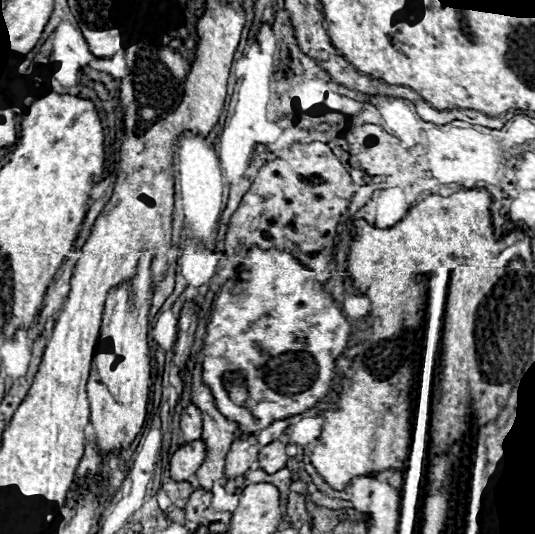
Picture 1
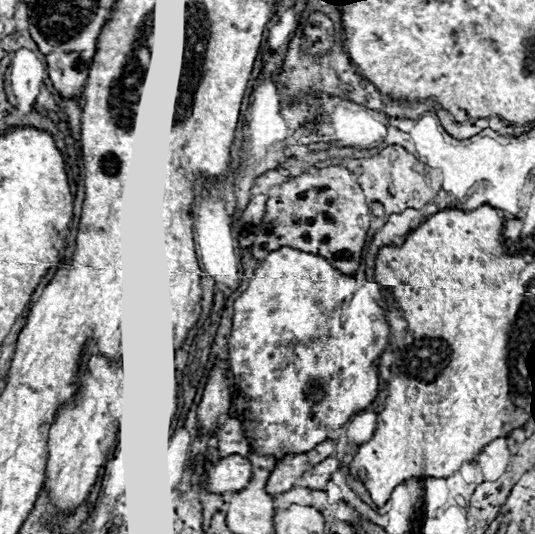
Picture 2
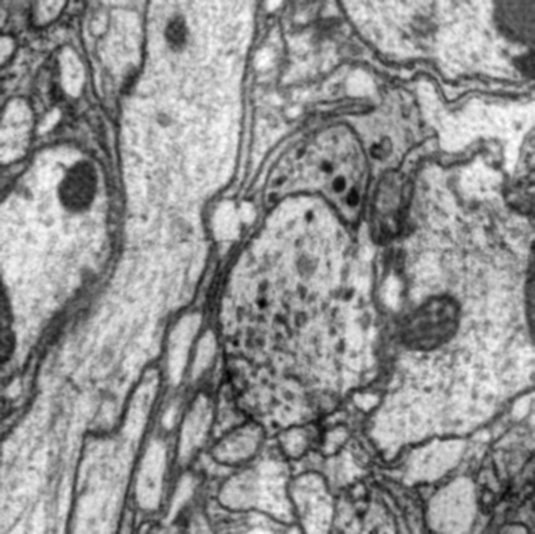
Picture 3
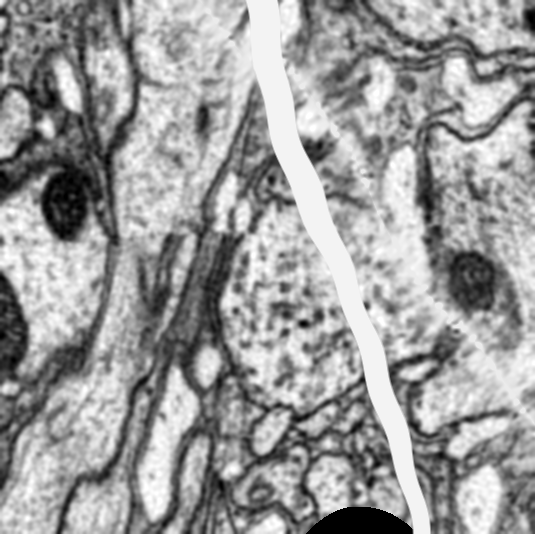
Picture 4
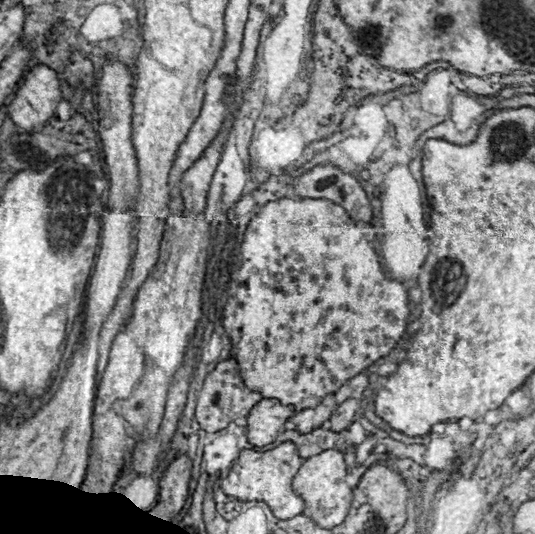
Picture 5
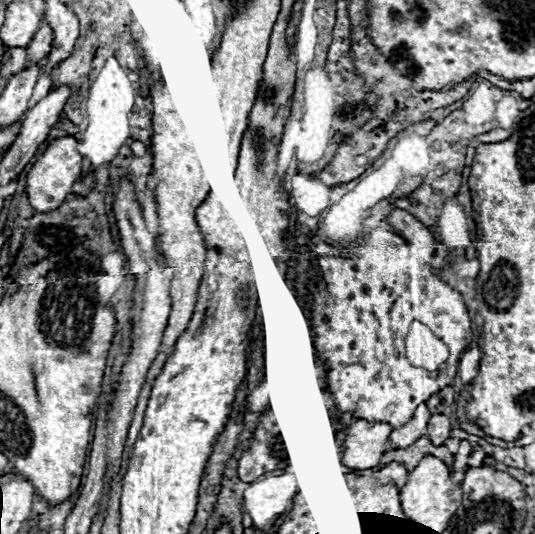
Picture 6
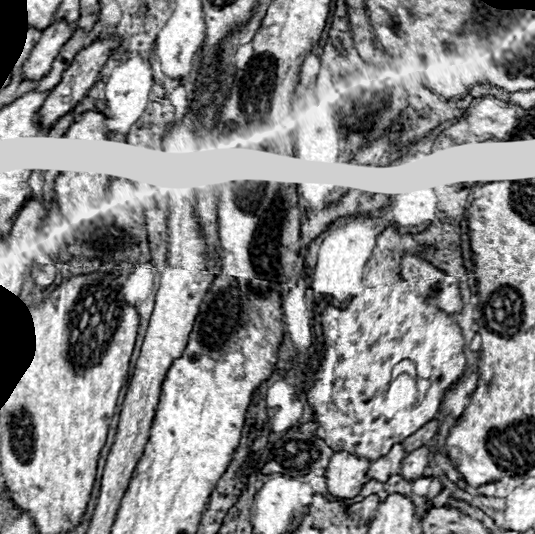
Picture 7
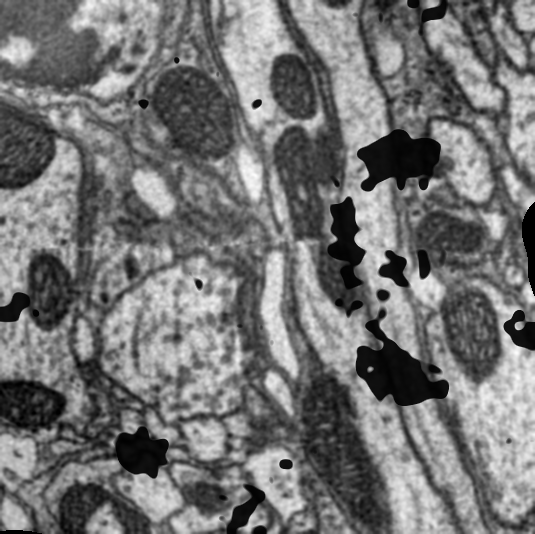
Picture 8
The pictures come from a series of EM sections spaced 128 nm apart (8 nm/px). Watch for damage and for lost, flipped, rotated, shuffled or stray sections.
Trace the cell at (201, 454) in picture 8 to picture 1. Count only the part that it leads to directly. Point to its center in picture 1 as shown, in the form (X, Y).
(187, 459)

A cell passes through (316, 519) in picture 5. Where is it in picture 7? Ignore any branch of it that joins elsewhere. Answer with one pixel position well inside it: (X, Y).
(395, 533)

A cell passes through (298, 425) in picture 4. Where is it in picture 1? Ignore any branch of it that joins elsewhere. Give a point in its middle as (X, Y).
(244, 453)

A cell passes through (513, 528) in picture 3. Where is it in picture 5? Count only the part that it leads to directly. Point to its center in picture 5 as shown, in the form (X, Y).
(534, 521)

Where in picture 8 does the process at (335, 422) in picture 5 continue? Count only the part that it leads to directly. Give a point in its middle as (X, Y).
(131, 421)

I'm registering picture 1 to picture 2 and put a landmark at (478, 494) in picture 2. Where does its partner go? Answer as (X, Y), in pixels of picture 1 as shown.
(467, 490)

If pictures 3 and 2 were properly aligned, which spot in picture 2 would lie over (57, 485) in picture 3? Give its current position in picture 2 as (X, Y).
(10, 498)

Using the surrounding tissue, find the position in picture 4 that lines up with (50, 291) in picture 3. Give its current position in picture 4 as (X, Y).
(57, 276)

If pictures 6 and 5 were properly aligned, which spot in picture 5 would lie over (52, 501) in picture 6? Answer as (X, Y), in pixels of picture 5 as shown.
(7, 431)

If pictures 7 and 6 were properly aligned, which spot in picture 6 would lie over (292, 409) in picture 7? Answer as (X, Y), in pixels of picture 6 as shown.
(325, 373)

